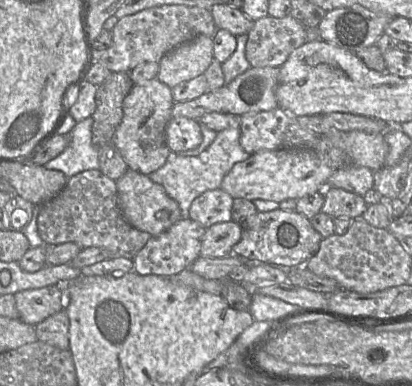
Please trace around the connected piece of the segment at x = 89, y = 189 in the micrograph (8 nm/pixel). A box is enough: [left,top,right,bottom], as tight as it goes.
[37,169,152,260]

